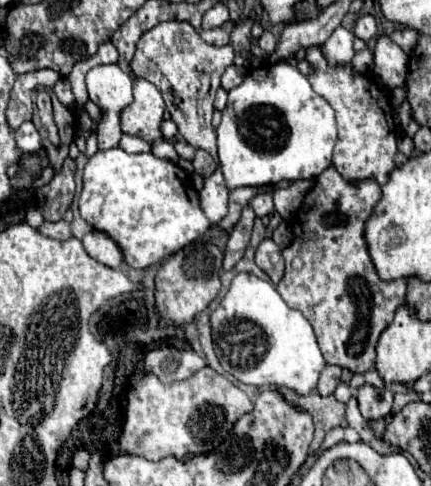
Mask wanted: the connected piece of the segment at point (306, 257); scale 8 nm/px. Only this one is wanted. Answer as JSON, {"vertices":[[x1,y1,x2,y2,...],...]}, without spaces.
{"vertices":[[333,167,317,177,315,187,305,195,303,205,293,223,293,241,283,247,285,277,277,285,279,295,291,307,301,311,315,327,315,335,321,353,329,365,337,365,355,373,367,373,375,363,375,345,379,335,395,317,395,311,405,303,407,279,383,283,369,259,367,245,363,239,363,223,373,211,373,205,381,197,381,187,373,179,363,183,347,183]]}

